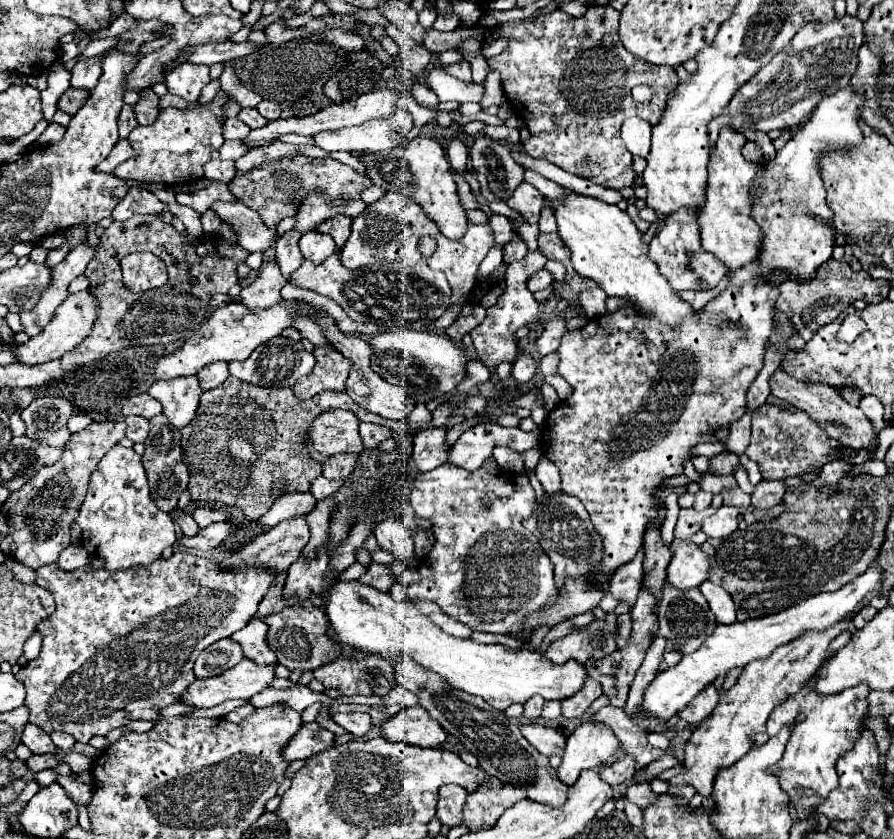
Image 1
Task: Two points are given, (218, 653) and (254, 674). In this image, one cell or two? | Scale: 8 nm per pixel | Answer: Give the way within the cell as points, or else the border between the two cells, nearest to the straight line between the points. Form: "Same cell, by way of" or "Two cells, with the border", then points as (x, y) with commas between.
Two cells, with the border (197, 678), (206, 680), (207, 678), (218, 676), (220, 673), (225, 673), (233, 669), (243, 658)

